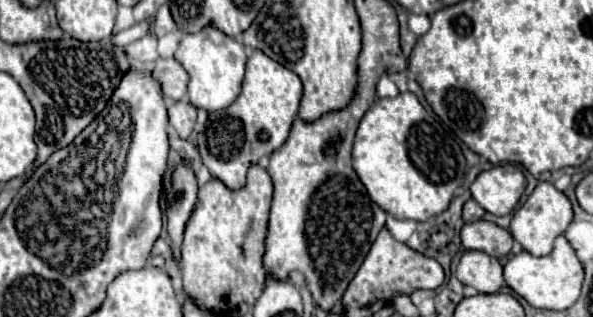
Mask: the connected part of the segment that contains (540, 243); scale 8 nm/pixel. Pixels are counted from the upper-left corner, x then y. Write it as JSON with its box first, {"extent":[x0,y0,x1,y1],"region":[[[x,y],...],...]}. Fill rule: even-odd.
{"extent":[509,182,573,256],"region":[[[539,182],[537,188],[527,196],[527,200],[515,210],[513,220],[509,224],[509,232],[523,246],[525,252],[533,256],[547,256],[553,250],[553,240],[567,230],[571,220],[573,220],[573,210],[567,196],[555,190],[551,182]]]}

